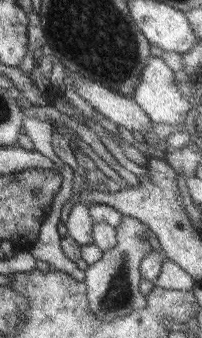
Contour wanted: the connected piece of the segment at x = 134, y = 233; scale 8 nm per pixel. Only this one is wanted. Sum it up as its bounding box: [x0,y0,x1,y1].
[82,216,151,322]

